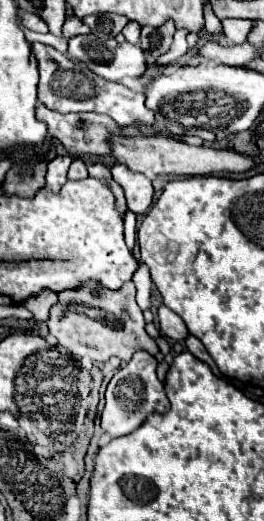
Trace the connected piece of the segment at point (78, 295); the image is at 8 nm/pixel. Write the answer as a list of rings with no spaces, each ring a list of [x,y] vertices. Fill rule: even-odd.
[[[127,282],[121,290],[107,290],[95,284],[81,286],[77,290],[69,292],[59,292],[59,302],[57,306],[51,308],[51,318],[49,318],[49,334],[53,334],[59,340],[59,346],[63,346],[69,354],[75,356],[87,356],[87,352],[79,352],[79,330],[93,330],[93,334],[99,334],[99,352],[95,356],[87,356],[91,360],[107,362],[111,356],[119,356],[121,360],[129,360],[135,352],[147,350],[149,354],[157,354],[159,348],[155,340],[145,332],[145,320],[143,312],[135,302],[135,284]],[[109,320],[115,320],[115,326],[109,324]]]

